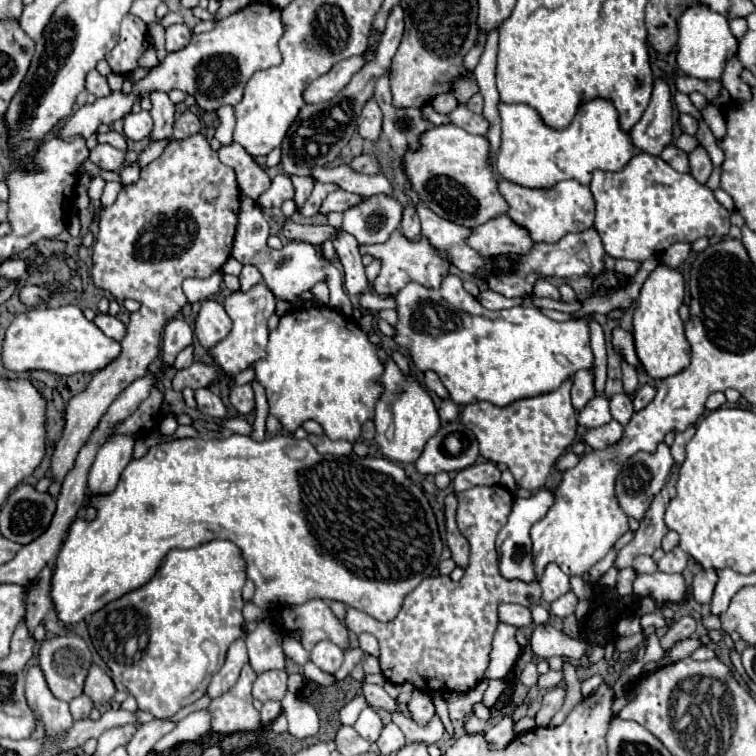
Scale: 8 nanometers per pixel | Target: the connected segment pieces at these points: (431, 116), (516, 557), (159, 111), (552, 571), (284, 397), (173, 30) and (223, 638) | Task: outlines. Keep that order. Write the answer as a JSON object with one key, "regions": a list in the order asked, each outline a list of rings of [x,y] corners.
{"regions":[[[[424,106],[424,108],[422,108],[422,112],[424,112],[424,116],[426,116],[434,126],[442,126],[442,124],[448,124],[448,122],[450,122],[450,118],[448,118],[448,116],[434,112],[434,110],[432,110],[432,106]]],[[[538,490],[530,498],[514,498],[512,512],[508,516],[508,524],[498,532],[496,538],[496,550],[498,550],[498,570],[506,580],[520,580],[520,582],[534,582],[536,580],[536,570],[532,562],[532,540],[530,540],[530,528],[544,518],[548,508],[554,502],[554,494],[548,490]]],[[[150,92],[150,102],[152,102],[152,120],[154,120],[154,130],[150,134],[152,140],[162,140],[172,136],[172,124],[174,124],[174,104],[168,98],[166,92]]],[[[548,564],[540,578],[540,588],[542,588],[542,598],[550,604],[556,598],[570,592],[570,580],[556,564]]],[[[326,306],[294,310],[290,314],[284,314],[278,328],[270,332],[266,352],[266,358],[254,364],[256,380],[266,388],[270,414],[280,420],[286,432],[294,434],[296,428],[300,428],[306,420],[316,420],[324,428],[324,434],[332,440],[356,442],[360,438],[362,424],[366,420],[372,420],[372,410],[376,398],[380,396],[376,378],[384,372],[384,366],[376,354],[376,346],[368,340],[366,332],[362,332],[354,320]]],[[[174,24],[166,28],[166,50],[168,52],[178,52],[188,46],[192,38],[192,30],[186,24]]],[[[210,540],[188,550],[170,550],[150,582],[124,594],[90,616],[88,630],[96,652],[112,670],[112,674],[136,698],[138,710],[146,710],[154,718],[170,718],[206,692],[206,684],[212,676],[212,664],[208,652],[202,650],[202,642],[216,644],[222,658],[228,646],[242,636],[240,626],[244,582],[246,574],[240,548],[230,540]]]]}

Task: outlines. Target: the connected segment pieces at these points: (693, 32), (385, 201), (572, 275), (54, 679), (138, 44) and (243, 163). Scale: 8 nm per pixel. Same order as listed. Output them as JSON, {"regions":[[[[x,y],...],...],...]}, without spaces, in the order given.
{"regions":[[[[700,4],[694,8],[688,8],[680,18],[678,18],[678,54],[676,62],[684,70],[686,76],[712,82],[712,80],[722,80],[722,72],[726,62],[736,56],[738,42],[730,32],[728,20],[722,14],[716,14],[708,10],[708,6]]],[[[376,194],[344,212],[342,230],[348,230],[360,244],[380,244],[390,238],[400,220],[400,202],[388,194]]],[[[594,228],[584,230],[580,234],[566,234],[562,240],[554,244],[536,244],[526,256],[520,258],[520,264],[516,266],[516,272],[512,274],[492,274],[488,278],[488,288],[492,292],[498,292],[506,298],[516,298],[516,296],[528,296],[532,294],[534,282],[538,278],[546,278],[554,286],[568,284],[578,300],[584,300],[592,296],[592,282],[596,276],[604,274],[604,246]]],[[[76,634],[54,636],[40,648],[40,668],[48,688],[60,700],[70,702],[82,694],[82,686],[92,664],[86,642]]],[[[126,14],[122,20],[120,42],[106,54],[106,62],[110,64],[114,74],[130,74],[130,70],[138,68],[138,62],[144,48],[144,38],[148,36],[148,26],[134,14]]],[[[234,142],[232,146],[222,146],[218,150],[218,156],[224,164],[234,168],[242,194],[250,196],[252,200],[258,200],[260,194],[264,194],[270,188],[272,180],[268,172],[262,166],[258,166],[240,144]]]]}

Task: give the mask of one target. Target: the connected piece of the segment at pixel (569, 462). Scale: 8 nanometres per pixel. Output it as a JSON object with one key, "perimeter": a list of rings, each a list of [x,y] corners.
{"perimeter":[[[566,452],[566,454],[562,454],[562,456],[558,458],[558,462],[556,462],[556,470],[558,470],[558,472],[564,472],[564,470],[576,466],[578,460],[580,460],[580,458],[578,458],[574,452]]]}

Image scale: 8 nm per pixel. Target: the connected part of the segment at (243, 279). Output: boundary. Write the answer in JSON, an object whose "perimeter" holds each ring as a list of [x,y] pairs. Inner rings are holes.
{"perimeter":[[[246,264],[240,272],[240,290],[250,290],[260,280],[262,280],[262,274],[258,272],[258,268],[252,264]]]}

